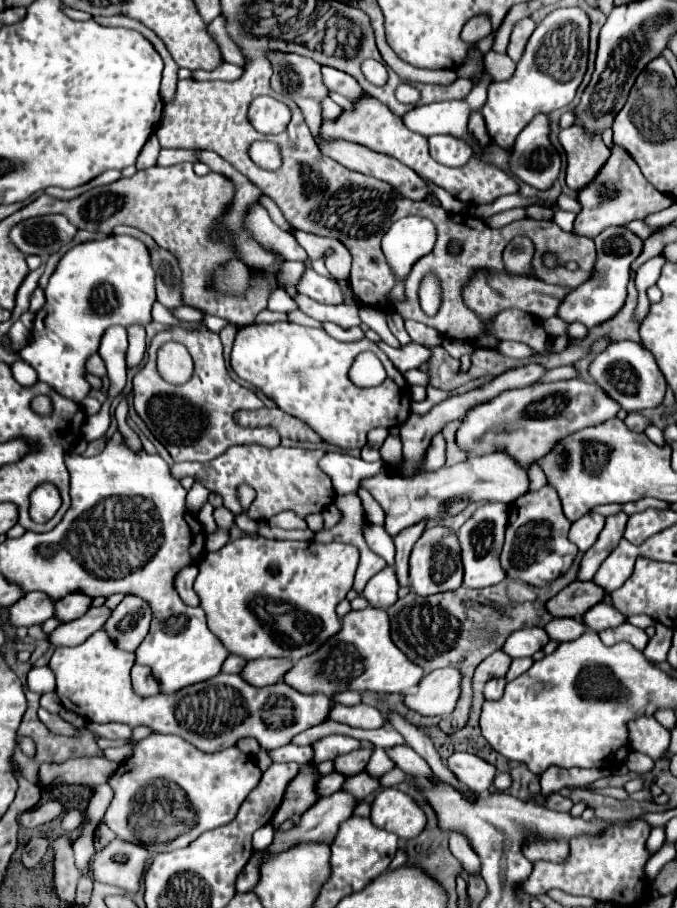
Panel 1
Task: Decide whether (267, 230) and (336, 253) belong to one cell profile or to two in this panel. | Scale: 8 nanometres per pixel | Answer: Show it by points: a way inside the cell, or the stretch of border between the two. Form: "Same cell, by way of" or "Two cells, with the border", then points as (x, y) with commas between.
Two cells, with the border (293, 234), (298, 244), (308, 253), (309, 262)

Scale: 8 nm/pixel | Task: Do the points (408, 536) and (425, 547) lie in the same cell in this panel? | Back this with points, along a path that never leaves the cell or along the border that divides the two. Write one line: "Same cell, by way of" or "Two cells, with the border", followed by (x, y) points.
Two cells, with the border (409, 585), (409, 557), (414, 544), (416, 544), (418, 538), (420, 538), (429, 525)

